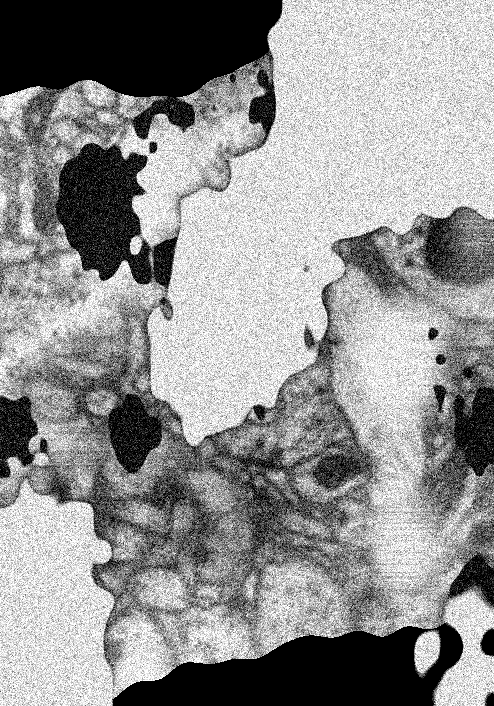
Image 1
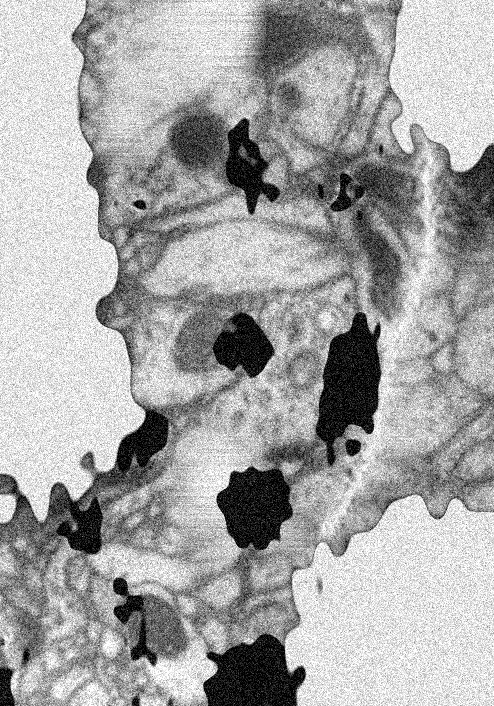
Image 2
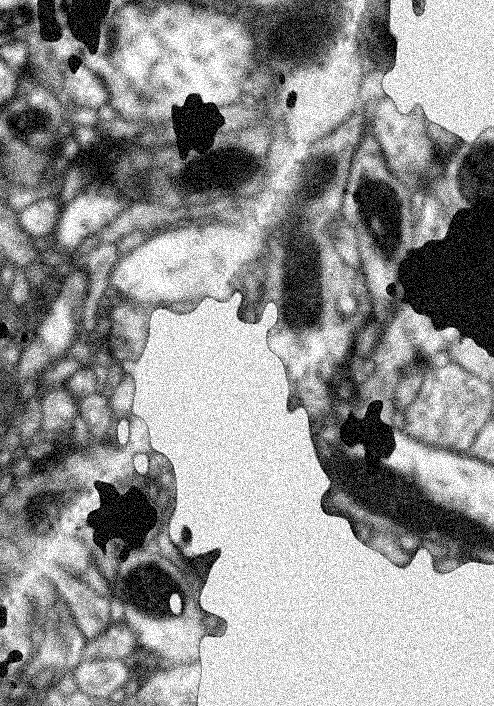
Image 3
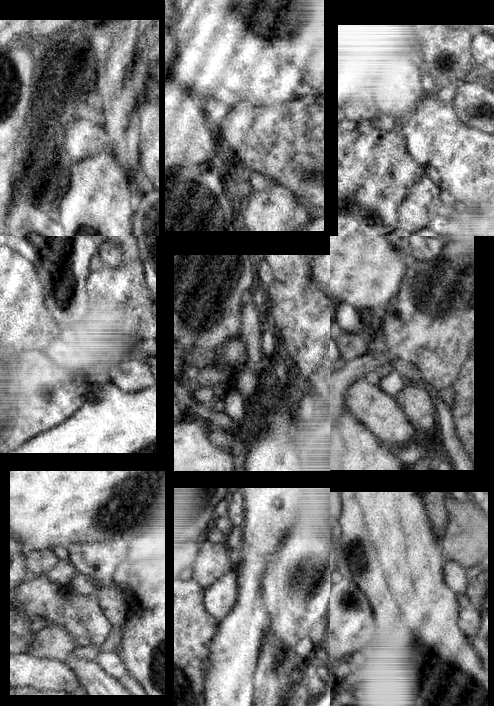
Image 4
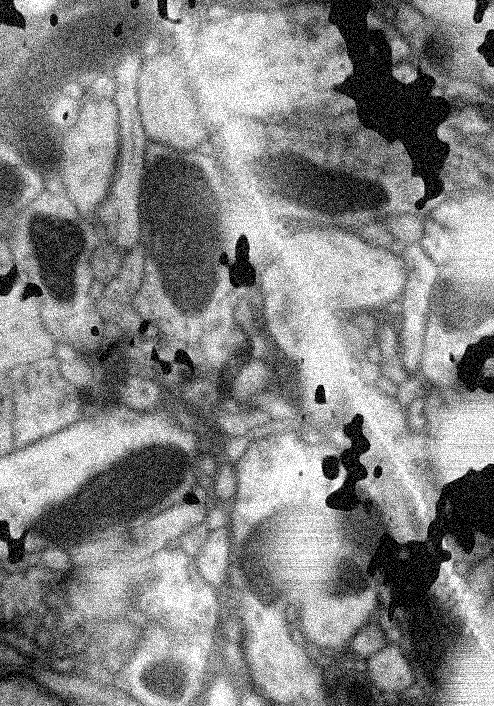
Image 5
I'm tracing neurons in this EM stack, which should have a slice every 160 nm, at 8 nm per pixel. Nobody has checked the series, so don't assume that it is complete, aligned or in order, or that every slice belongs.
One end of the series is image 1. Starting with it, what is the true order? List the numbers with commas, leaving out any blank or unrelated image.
1, 2, 3, 5, 4

